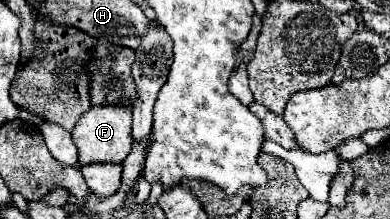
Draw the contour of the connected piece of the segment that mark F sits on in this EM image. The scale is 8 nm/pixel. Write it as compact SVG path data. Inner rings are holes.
M93 106L83 114L73 134L73 144L79 150L79 166L87 164L121 164L133 146L131 136L131 108L129 106Z

